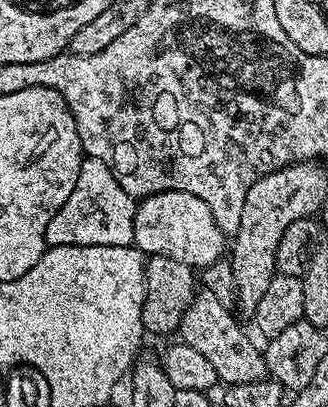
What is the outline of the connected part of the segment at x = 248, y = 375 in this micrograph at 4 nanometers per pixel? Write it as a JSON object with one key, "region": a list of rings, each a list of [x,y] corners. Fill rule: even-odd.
{"region":[[[209,291],[199,293],[198,303],[184,316],[178,329],[181,341],[196,350],[213,366],[217,379],[226,386],[260,381],[268,376],[263,351],[246,336],[228,314],[229,307],[220,304]],[[216,315],[216,320],[211,320]]]}

